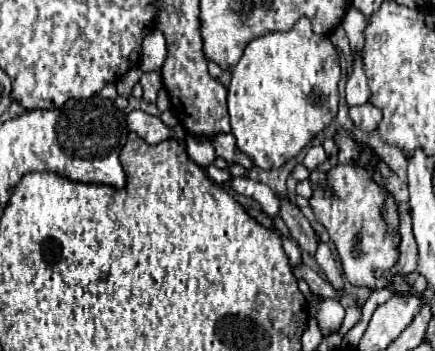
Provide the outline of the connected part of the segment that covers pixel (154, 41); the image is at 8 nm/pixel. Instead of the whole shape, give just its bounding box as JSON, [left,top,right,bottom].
[140,28,166,72]

